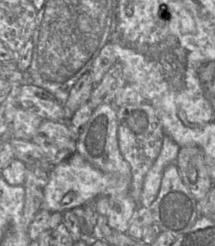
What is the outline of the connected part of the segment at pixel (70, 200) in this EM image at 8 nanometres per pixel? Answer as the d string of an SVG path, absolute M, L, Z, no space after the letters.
M78 153L58 165L53 166L49 181L44 189L44 208L50 213L64 213L74 208L93 203L96 198L111 186L111 176L95 168Z

